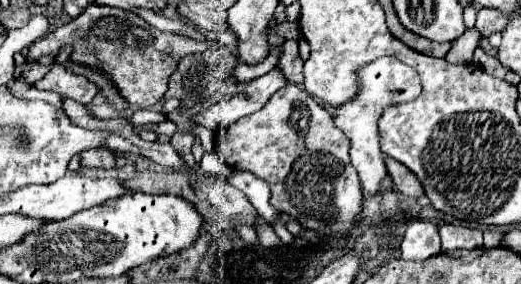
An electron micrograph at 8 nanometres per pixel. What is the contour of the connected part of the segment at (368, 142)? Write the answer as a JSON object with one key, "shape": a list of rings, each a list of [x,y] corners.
{"shape":[[[381,57],[375,63],[361,67],[357,77],[361,83],[361,93],[353,103],[345,103],[343,107],[337,107],[335,125],[351,139],[351,163],[359,173],[363,191],[367,195],[377,195],[381,191],[381,181],[387,175],[385,159],[379,149],[379,131],[377,131],[377,121],[381,117],[381,111],[389,105],[413,101],[419,95],[421,85],[417,71],[411,69],[409,65],[403,65],[395,57]]]}

